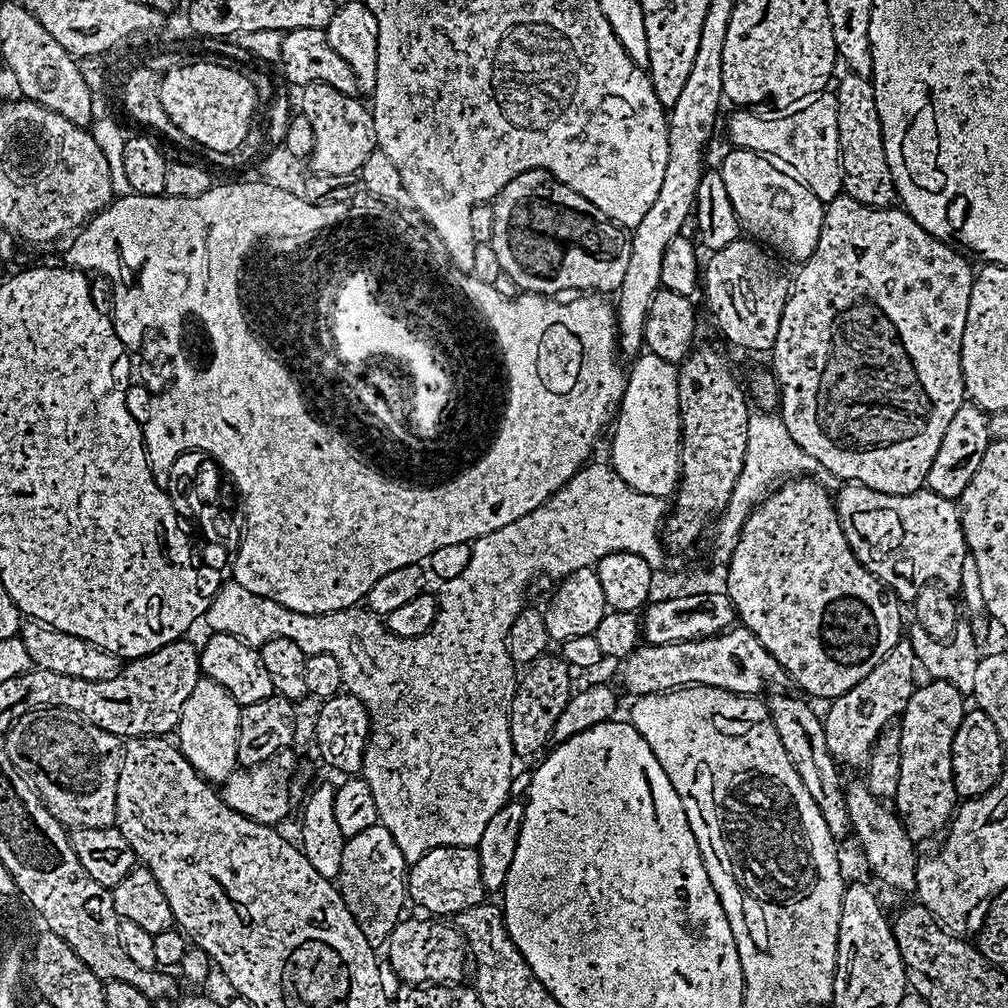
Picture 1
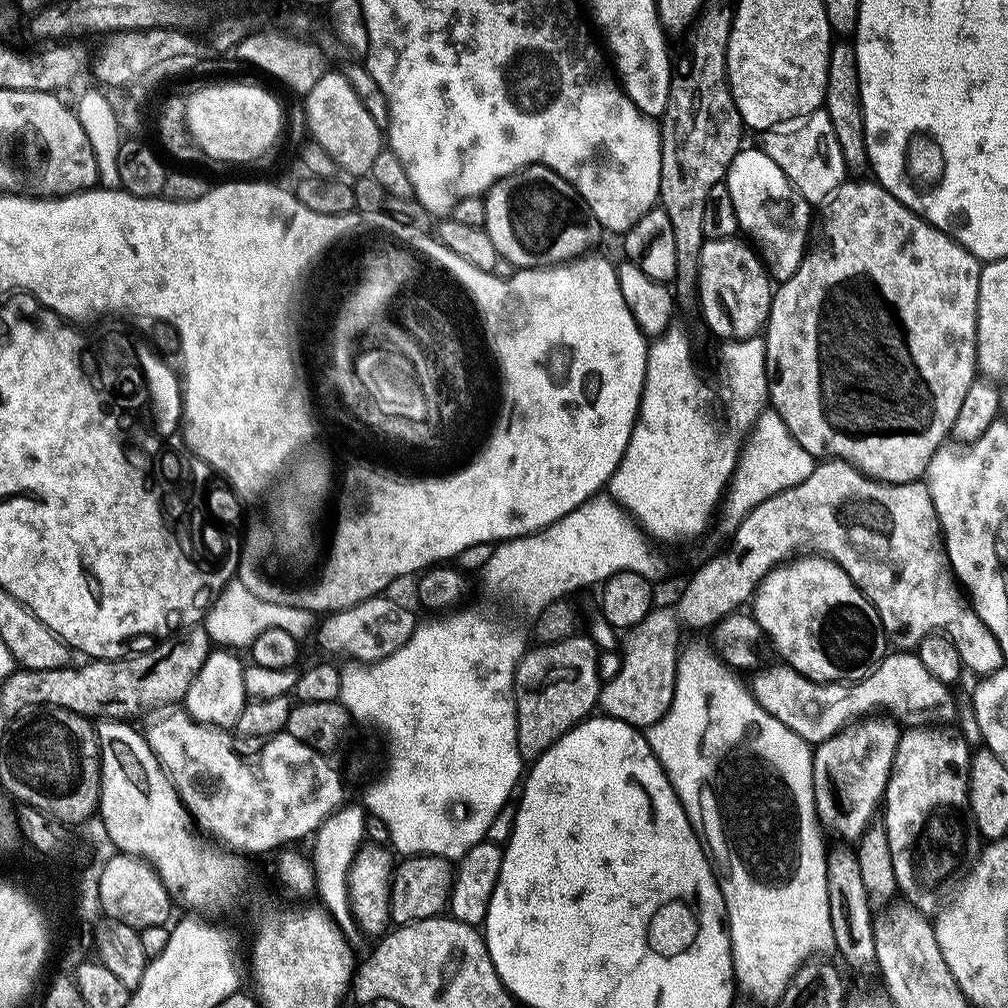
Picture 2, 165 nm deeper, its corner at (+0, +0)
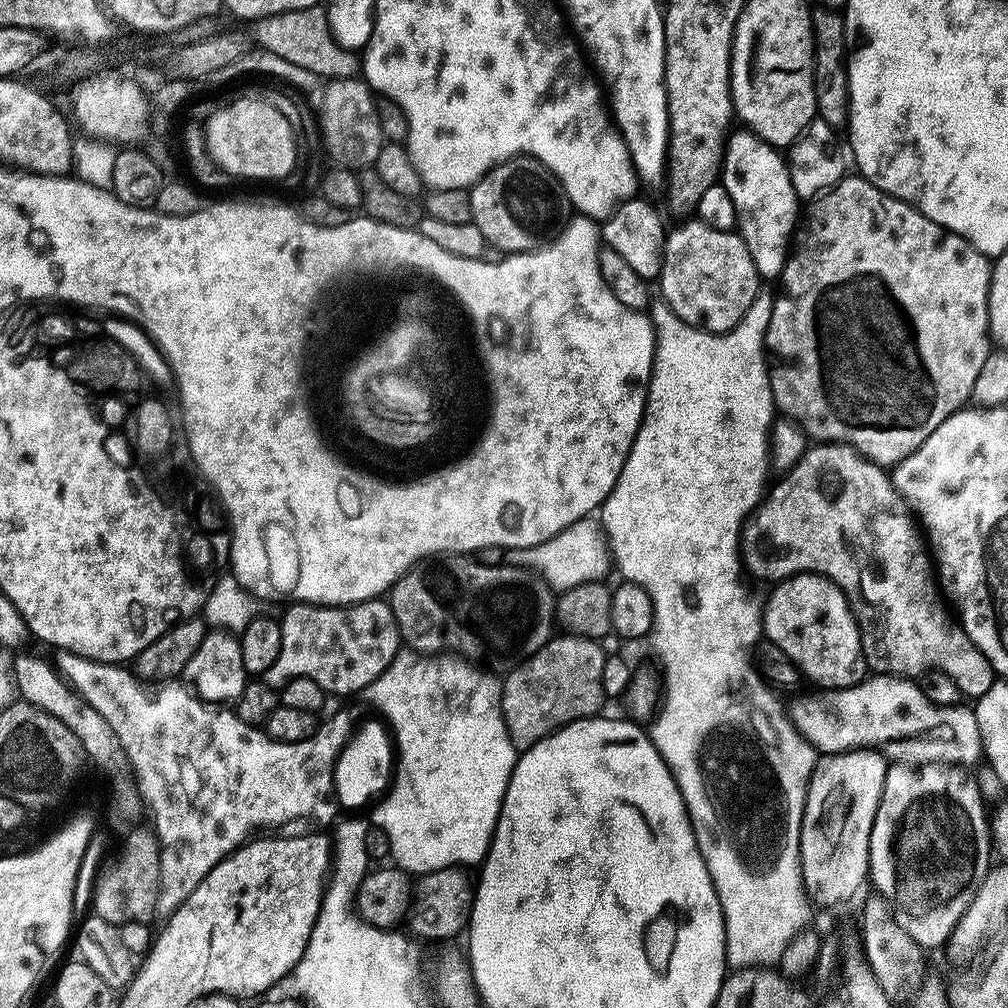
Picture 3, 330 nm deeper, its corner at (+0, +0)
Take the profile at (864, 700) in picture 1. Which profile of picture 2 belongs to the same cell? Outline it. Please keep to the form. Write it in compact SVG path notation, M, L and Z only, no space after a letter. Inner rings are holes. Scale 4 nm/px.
M868 714L863 718L854 719L851 724L844 725L844 727L841 728L839 732L835 732L833 736L823 740L821 744L815 745L812 754L812 789L816 795L817 817L819 817L819 819L823 821L825 825L827 825L826 823L830 824L836 831L841 832L842 835L852 840L850 842L859 841L864 831L868 828L870 822L873 821L874 815L872 814L875 812L875 810L877 813L878 807L881 805L882 799L884 797L884 788L888 784L888 777L892 775L894 754L896 753L896 747L900 741L900 733L902 731L901 725L898 726L895 724L895 722L897 723L897 721L888 714Z

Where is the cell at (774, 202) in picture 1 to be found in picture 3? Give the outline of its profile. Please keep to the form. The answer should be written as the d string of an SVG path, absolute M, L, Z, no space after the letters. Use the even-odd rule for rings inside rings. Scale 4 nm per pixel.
M747 130L741 131L740 149L725 153L722 183L734 198L736 228L750 250L756 273L762 278L779 277L790 251L790 241L798 227L798 197L790 182L785 157L772 145Z

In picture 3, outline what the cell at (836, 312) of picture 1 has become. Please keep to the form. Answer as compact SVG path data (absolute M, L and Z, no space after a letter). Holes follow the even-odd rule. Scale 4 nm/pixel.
M859 174L849 175L834 188L816 197L807 205L808 217L799 221L794 233L794 247L784 261L785 296L777 295L772 306L772 317L764 342L770 356L772 399L813 441L851 444L856 451L881 466L895 466L906 459L946 418L959 412L969 403L978 370L986 362L990 351L988 330L988 286L992 282L992 264L972 244L958 234L949 232L925 216L919 207L887 196L880 188Z

